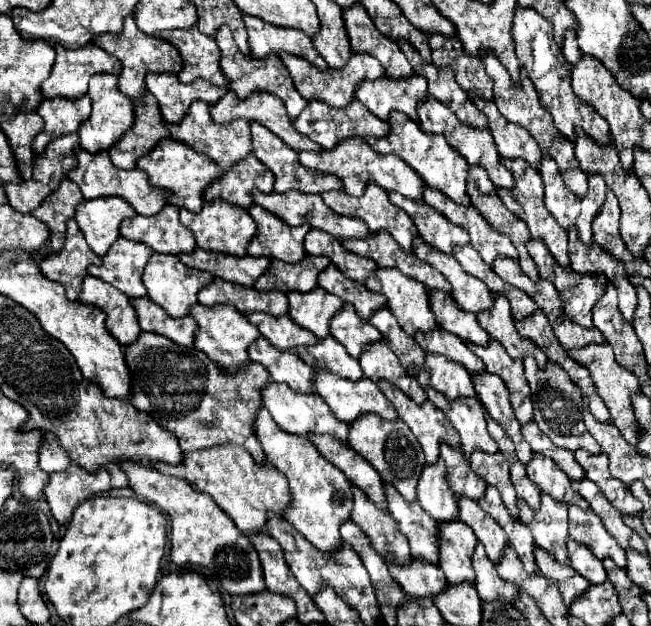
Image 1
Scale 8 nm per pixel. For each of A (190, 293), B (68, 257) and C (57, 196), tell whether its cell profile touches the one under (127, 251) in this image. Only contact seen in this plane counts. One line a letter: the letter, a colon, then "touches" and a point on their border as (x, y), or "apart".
A: touches (142, 273)
B: touches (93, 264)
C: apart

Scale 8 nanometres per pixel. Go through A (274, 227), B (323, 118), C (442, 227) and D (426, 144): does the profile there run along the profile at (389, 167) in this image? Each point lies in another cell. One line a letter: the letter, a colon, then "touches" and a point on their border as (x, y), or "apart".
A: apart
B: touches (342, 140)
C: touches (399, 193)
D: touches (399, 158)

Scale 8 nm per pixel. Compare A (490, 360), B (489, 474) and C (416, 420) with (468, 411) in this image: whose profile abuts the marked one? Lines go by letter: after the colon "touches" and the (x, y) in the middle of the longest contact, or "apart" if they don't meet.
A: apart
B: touches (483, 450)
C: touches (447, 419)

